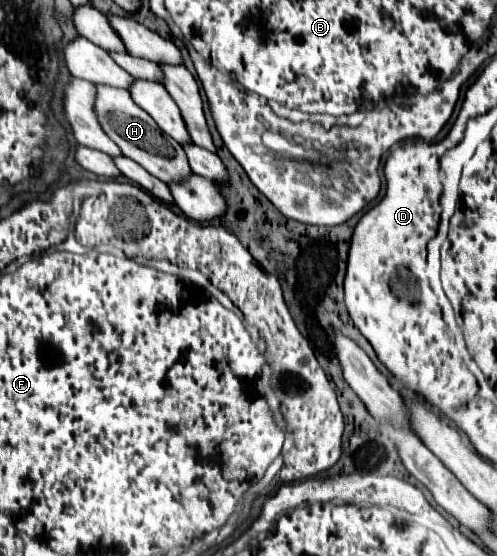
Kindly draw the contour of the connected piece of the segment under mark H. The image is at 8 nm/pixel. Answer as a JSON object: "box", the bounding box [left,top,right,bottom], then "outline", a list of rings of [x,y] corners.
{"box":[95,84,191,182],"outline":[[[97,84],[97,94],[95,94],[95,114],[97,120],[103,128],[103,132],[121,148],[121,152],[141,164],[149,174],[157,176],[159,180],[167,182],[171,176],[183,176],[183,172],[191,172],[187,164],[187,156],[183,156],[183,148],[179,142],[175,142],[171,136],[159,130],[155,120],[135,106],[131,100],[129,92],[123,88],[107,86],[107,84]]]}

